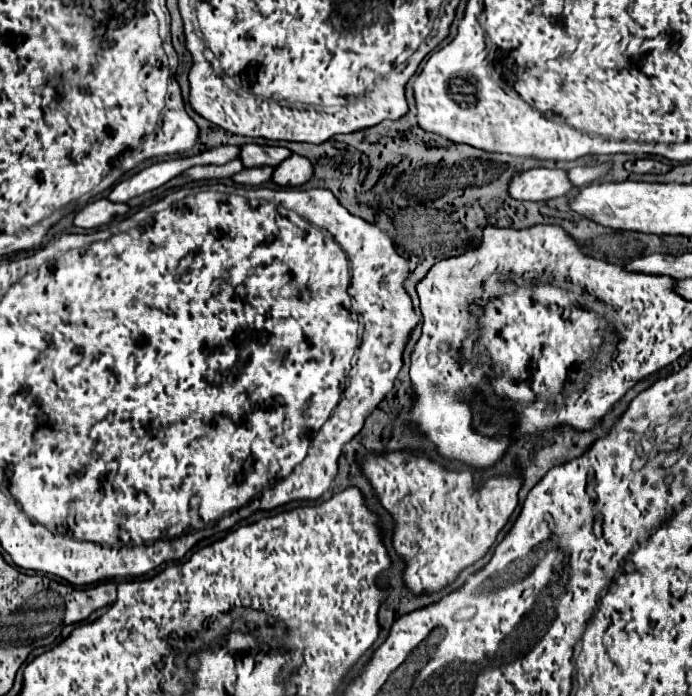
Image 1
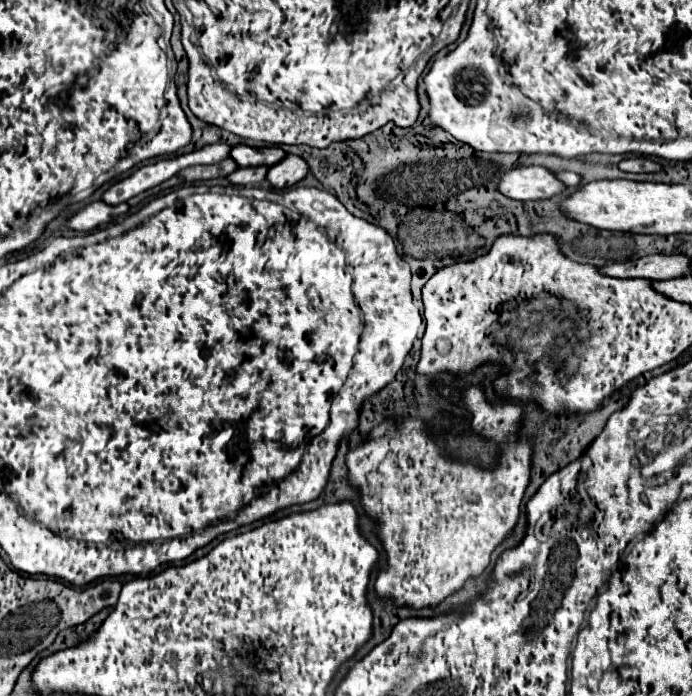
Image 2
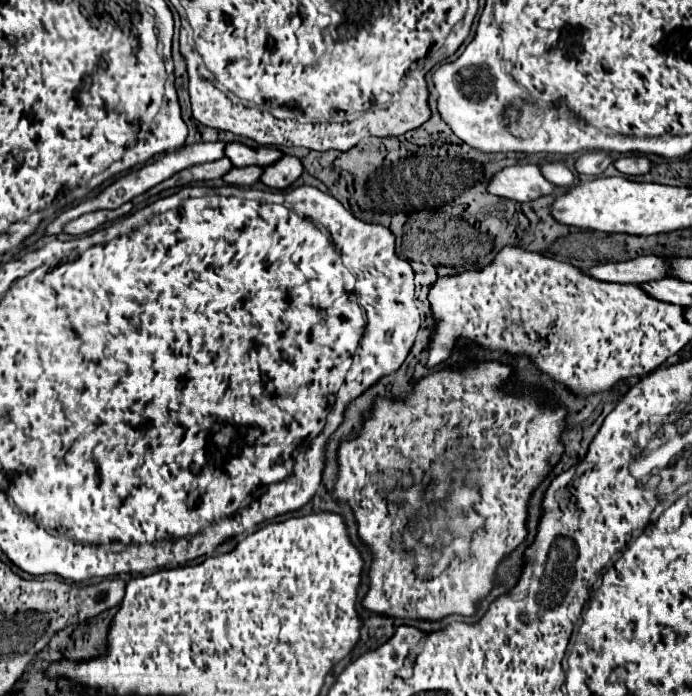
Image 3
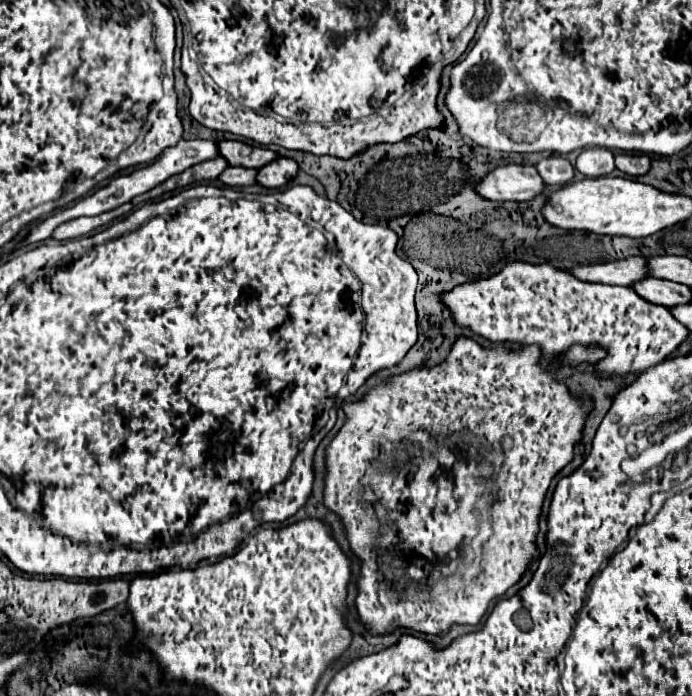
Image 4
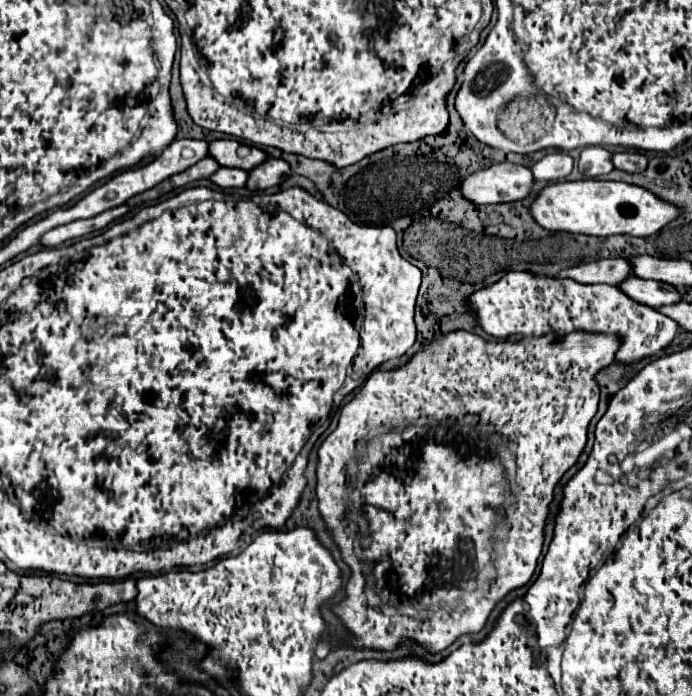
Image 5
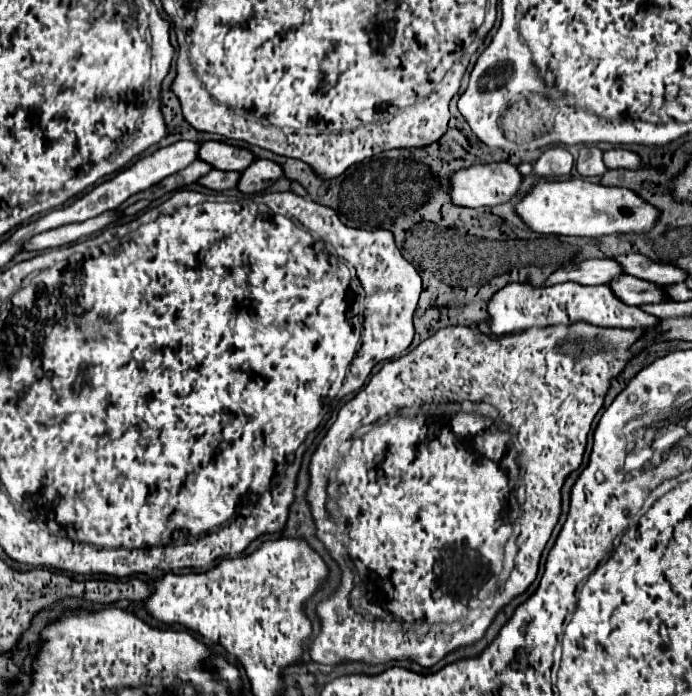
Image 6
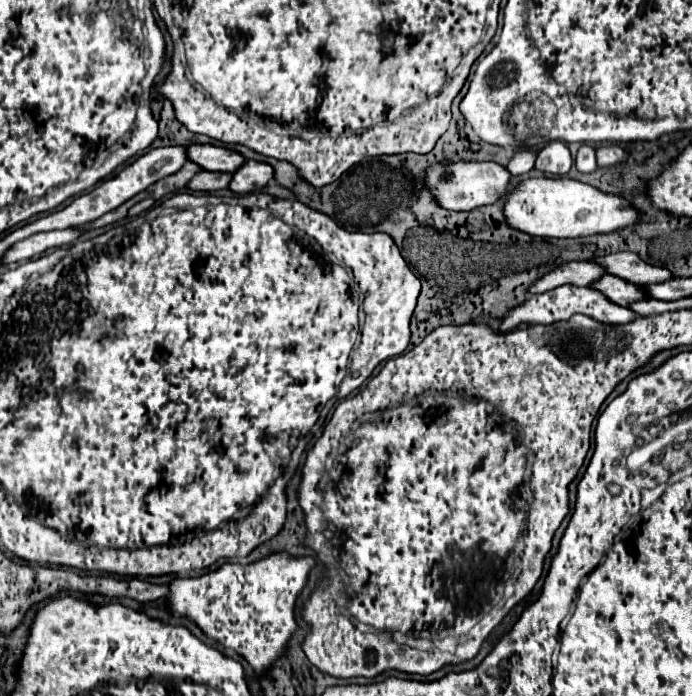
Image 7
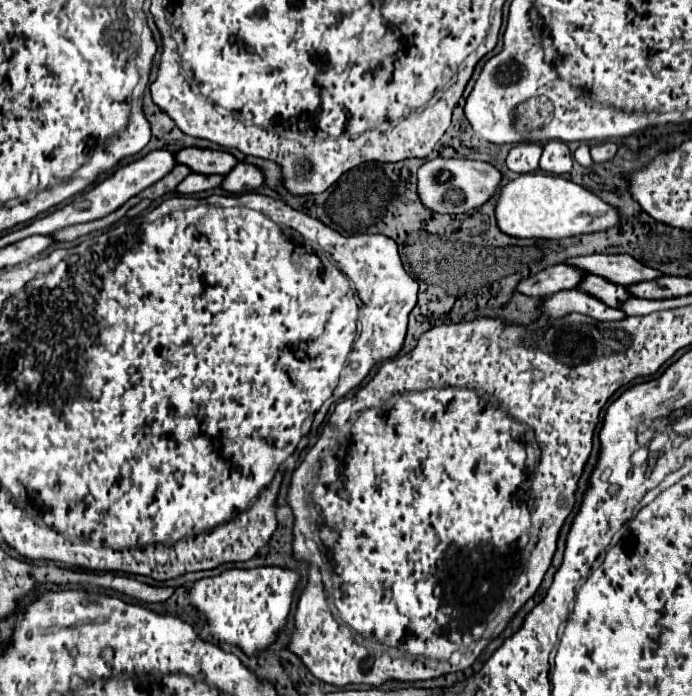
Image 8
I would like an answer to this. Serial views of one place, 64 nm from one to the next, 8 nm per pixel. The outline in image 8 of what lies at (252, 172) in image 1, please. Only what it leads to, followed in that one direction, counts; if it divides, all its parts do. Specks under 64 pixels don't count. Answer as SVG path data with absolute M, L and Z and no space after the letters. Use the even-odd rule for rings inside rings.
M190 174L186 176L186 180L182 180L182 184L178 184L178 194L196 194L196 192L204 192L204 190L212 190L218 188L222 182L222 176L206 176L206 174Z

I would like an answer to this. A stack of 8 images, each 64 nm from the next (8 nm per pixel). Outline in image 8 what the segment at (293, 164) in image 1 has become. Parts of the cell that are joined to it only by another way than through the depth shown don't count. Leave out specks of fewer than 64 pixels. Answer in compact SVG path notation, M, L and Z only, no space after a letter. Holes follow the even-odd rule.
M238 164L236 168L232 168L224 180L222 180L222 188L226 192L232 192L232 194L242 194L242 192L248 192L248 190L254 190L258 186L262 186L264 182L264 176L262 172L256 168L256 166L250 166L250 164Z

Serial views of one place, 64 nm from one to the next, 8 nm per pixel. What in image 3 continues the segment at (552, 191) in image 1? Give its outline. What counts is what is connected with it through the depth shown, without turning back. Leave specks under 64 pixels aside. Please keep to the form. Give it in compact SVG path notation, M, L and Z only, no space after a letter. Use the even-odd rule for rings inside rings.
M516 164L494 174L494 180L490 180L486 190L500 198L530 202L540 196L552 194L554 186L542 176L536 164Z

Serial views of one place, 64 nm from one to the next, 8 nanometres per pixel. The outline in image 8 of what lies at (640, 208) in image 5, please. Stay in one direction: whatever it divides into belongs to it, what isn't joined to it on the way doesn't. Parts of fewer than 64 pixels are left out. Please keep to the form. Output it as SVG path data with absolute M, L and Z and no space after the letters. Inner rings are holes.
M520 174L500 188L494 204L498 228L514 238L544 238L558 240L598 230L608 230L618 222L618 212L604 204L596 194L578 184L548 174Z

